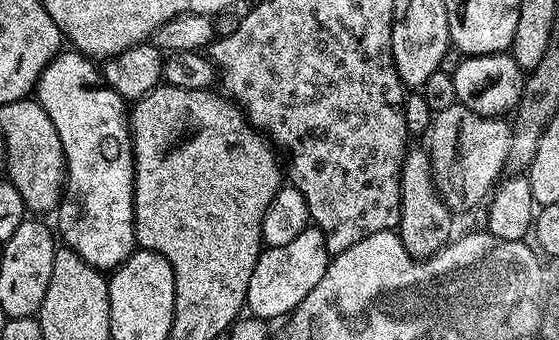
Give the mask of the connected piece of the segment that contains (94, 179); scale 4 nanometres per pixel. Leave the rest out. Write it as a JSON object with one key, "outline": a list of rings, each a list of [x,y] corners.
{"outline":[[[74,50],[60,51],[59,55],[49,62],[49,66],[41,74],[37,85],[37,99],[39,105],[45,110],[45,114],[49,114],[49,118],[53,118],[53,126],[57,126],[57,134],[61,138],[63,153],[67,156],[65,191],[57,209],[57,217],[59,216],[58,235],[63,235],[62,243],[66,247],[72,248],[82,260],[89,262],[93,267],[100,270],[114,270],[120,264],[126,262],[131,253],[136,251],[137,248],[135,242],[135,150],[131,147],[131,125],[129,123],[128,105],[105,83],[102,71],[98,67],[94,68],[94,66],[96,67],[82,52]]]}

